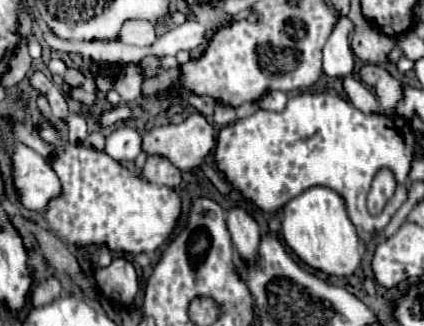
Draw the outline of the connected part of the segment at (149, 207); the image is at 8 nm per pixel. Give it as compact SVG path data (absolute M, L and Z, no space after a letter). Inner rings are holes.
M54 126L42 128L40 136L46 142L58 146L56 160L52 160L52 166L54 166L58 178L62 180L62 196L52 200L48 206L48 212L44 214L44 218L52 230L60 232L70 244L74 244L78 248L98 246L98 244L106 242L112 252L124 252L124 254L154 252L170 238L170 234L174 232L174 228L180 220L180 214L182 214L182 200L172 188L144 182L142 178L130 174L130 170L124 168L120 162L112 160L106 152L84 148L82 144L70 144Z

